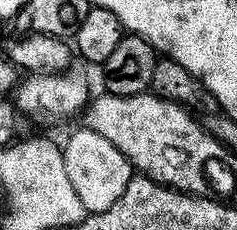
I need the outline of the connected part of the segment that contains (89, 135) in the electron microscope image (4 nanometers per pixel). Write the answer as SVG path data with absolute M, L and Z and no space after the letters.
M82 128L75 131L63 142L63 151L71 185L87 210L94 214L111 208L111 204L123 196L127 184L135 177L133 165L127 156L111 140L107 140L107 136L99 136L99 132L94 130Z

